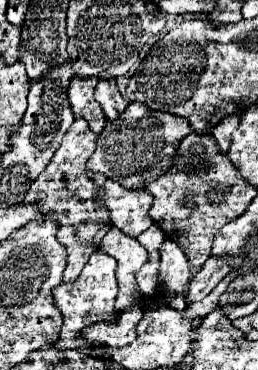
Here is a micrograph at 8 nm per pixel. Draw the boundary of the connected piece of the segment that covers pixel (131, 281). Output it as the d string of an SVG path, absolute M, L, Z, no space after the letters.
M110 228L110 232L102 238L100 250L104 250L108 256L116 258L116 262L118 262L118 268L116 268L116 278L120 284L118 298L116 298L118 312L122 312L124 308L128 308L132 304L140 304L142 300L144 300L144 304L154 300L154 298L146 298L138 292L136 272L140 270L140 266L146 262L148 256L136 238L130 238L124 232L118 232L118 228Z

